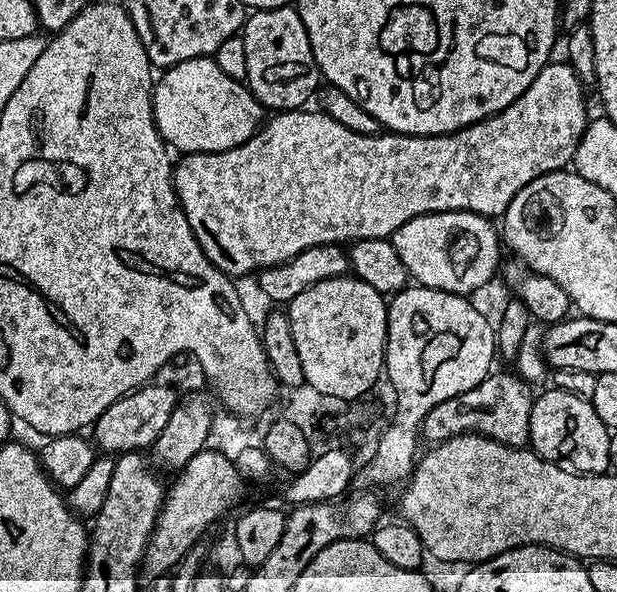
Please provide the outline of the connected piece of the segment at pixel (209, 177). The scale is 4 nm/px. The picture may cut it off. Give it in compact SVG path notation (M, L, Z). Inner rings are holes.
M551 60L528 84L528 88L516 101L508 104L499 114L492 115L462 130L454 130L450 134L361 134L352 132L352 128L344 128L344 124L336 124L332 116L319 112L317 109L299 108L284 110L273 115L274 119L267 121L247 142L236 148L215 154L187 154L177 159L174 166L174 190L178 194L178 202L182 205L184 216L200 244L200 248L208 256L212 265L227 276L234 274L250 274L262 270L265 266L275 266L287 262L296 252L304 252L304 248L323 246L329 242L350 244L359 238L390 238L408 220L421 214L438 214L442 210L467 210L473 214L487 216L502 216L518 192L530 181L545 174L561 171L569 167L574 159L576 148L586 130L588 113L586 114L586 94L578 73L565 60Z

